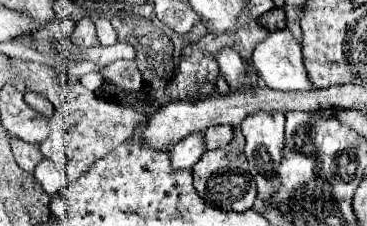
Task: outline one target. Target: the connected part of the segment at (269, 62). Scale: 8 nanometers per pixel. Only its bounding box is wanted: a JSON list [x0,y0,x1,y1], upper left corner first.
[252,29,314,91]

